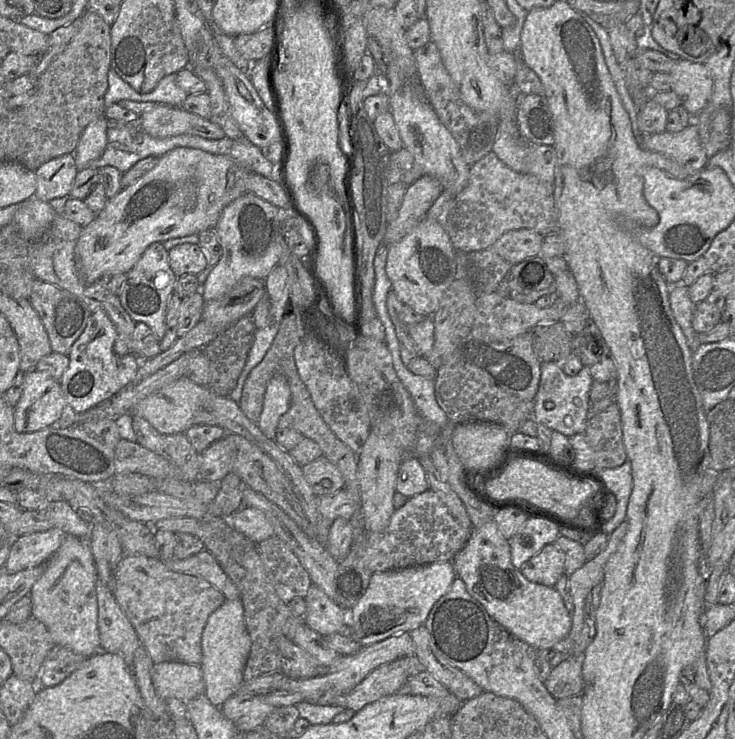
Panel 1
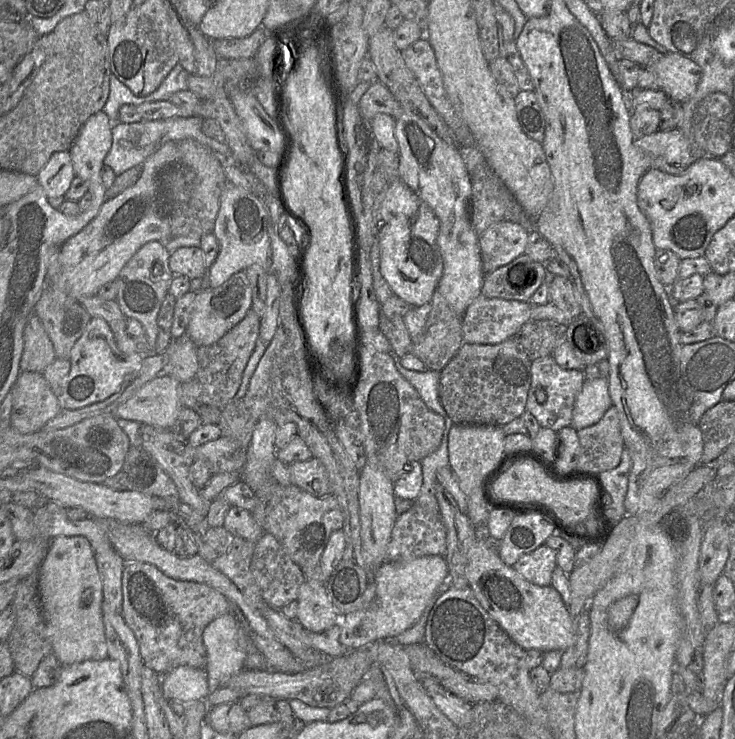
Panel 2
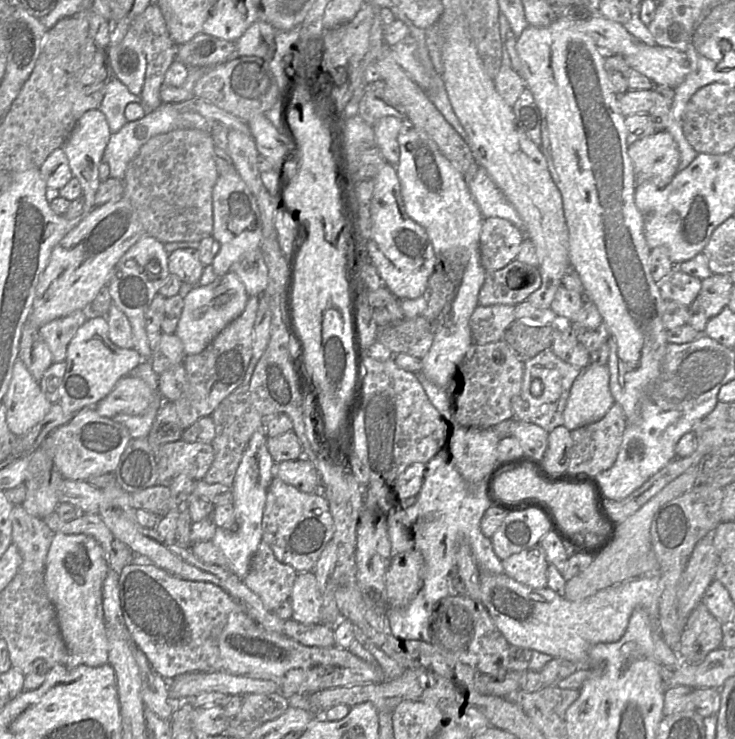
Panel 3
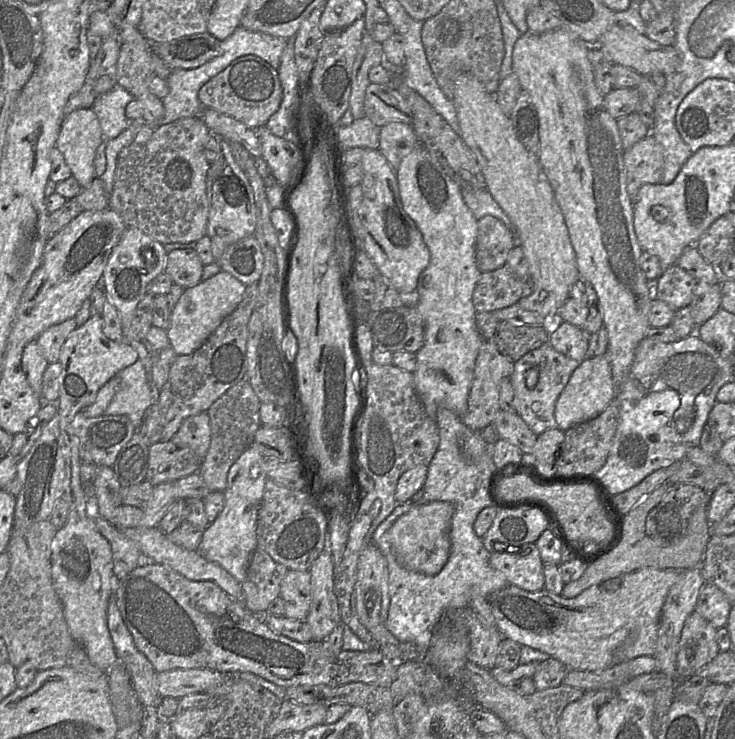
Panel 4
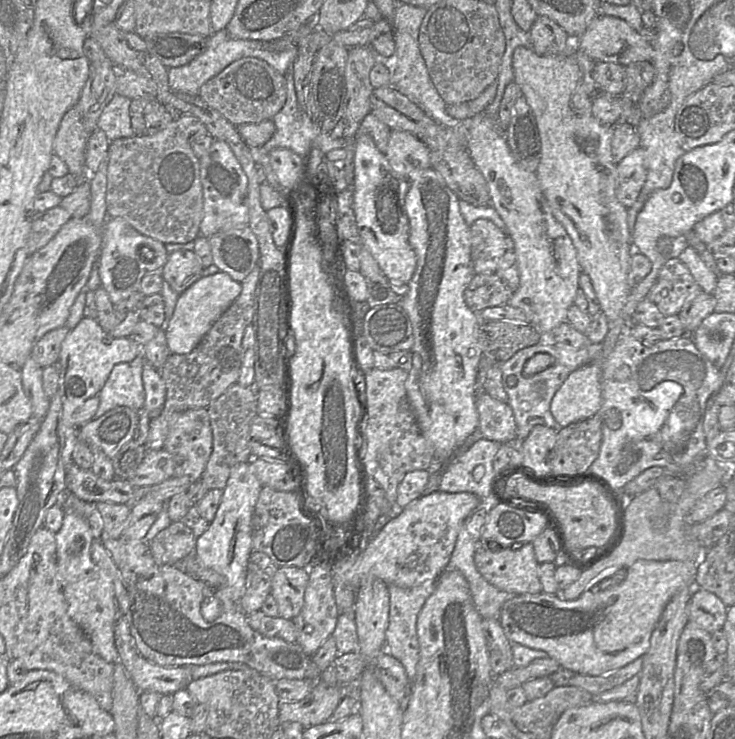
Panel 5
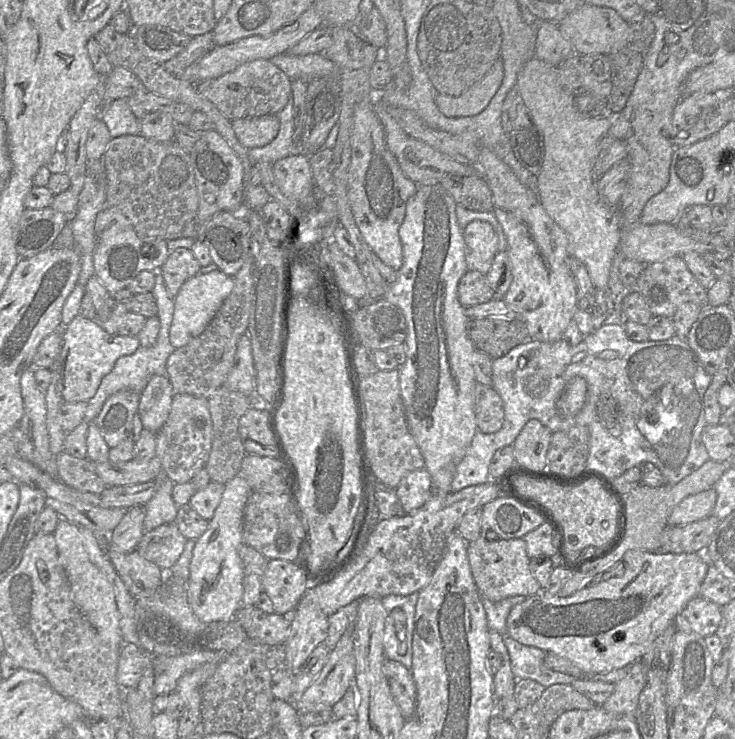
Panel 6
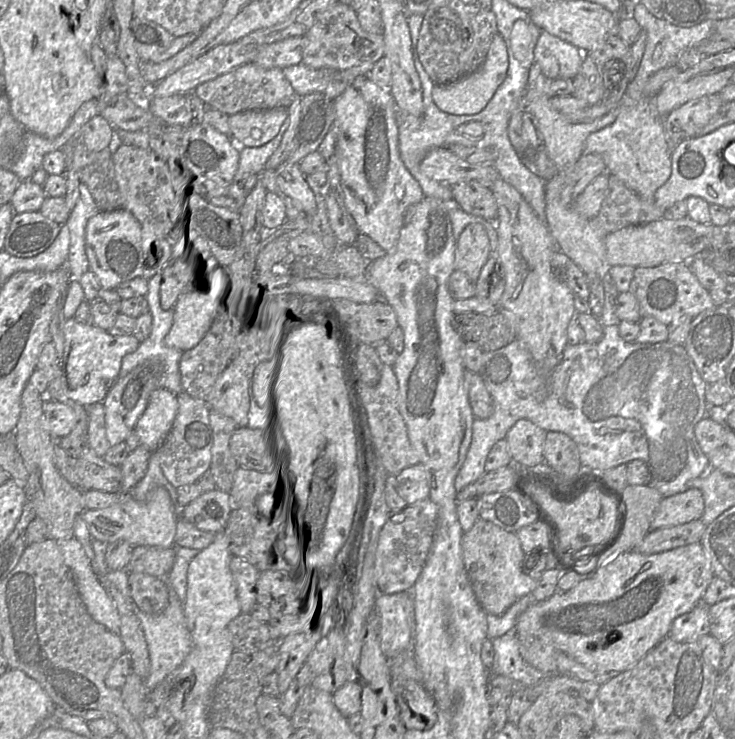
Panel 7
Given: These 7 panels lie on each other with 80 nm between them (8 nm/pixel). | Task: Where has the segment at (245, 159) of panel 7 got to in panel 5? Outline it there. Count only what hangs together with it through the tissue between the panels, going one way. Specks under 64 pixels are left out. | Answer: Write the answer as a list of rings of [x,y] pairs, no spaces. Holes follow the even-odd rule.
[[[293,64],[284,74],[286,79],[287,96],[283,108],[272,118],[275,124],[275,133],[272,138],[262,146],[261,150],[269,155],[269,152],[276,148],[284,148],[291,150],[310,160],[311,150],[319,150],[320,153],[326,154],[333,149],[353,149],[354,139],[332,138],[329,134],[323,133],[308,117],[308,115],[300,109],[294,86]]]

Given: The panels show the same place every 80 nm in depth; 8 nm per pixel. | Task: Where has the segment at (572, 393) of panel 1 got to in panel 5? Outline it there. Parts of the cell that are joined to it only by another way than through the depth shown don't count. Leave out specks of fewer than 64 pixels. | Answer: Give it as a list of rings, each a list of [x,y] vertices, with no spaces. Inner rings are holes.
[[[543,337],[538,344],[519,350],[509,360],[499,363],[503,375],[503,386],[508,395],[507,403],[515,417],[517,441],[524,440],[536,425],[544,425],[557,432],[562,428],[550,411],[550,404],[555,393],[571,372],[590,363],[600,355],[602,349],[602,343],[588,342],[577,349],[566,344],[555,343],[548,337]],[[538,353],[550,355],[552,357],[551,365],[532,376],[524,375],[523,369],[526,362]]]

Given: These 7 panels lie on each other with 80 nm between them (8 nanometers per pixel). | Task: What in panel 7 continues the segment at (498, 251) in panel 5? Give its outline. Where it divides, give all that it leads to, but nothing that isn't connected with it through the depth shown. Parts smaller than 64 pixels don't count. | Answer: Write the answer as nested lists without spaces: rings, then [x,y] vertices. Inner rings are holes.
[[[481,224],[468,225],[456,243],[455,270],[476,282],[480,271],[491,256],[489,238]]]

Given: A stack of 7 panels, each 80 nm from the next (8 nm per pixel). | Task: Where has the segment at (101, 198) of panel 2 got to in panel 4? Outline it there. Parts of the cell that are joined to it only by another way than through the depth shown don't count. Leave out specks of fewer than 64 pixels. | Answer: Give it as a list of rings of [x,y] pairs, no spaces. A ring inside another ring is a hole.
[[[80,108],[64,117],[55,147],[63,154],[72,177],[77,180],[82,189],[90,186],[96,178],[94,169],[95,152],[104,140],[99,120],[92,108]]]

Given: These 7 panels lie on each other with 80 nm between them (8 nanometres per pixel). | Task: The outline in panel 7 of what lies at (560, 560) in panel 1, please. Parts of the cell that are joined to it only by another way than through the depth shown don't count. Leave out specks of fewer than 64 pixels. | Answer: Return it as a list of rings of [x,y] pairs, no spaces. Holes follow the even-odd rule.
[[[478,518],[473,527],[462,536],[461,547],[468,579],[485,613],[503,615],[516,601],[532,595],[536,589],[538,582],[524,570],[526,554],[516,533],[504,531],[491,522]]]

